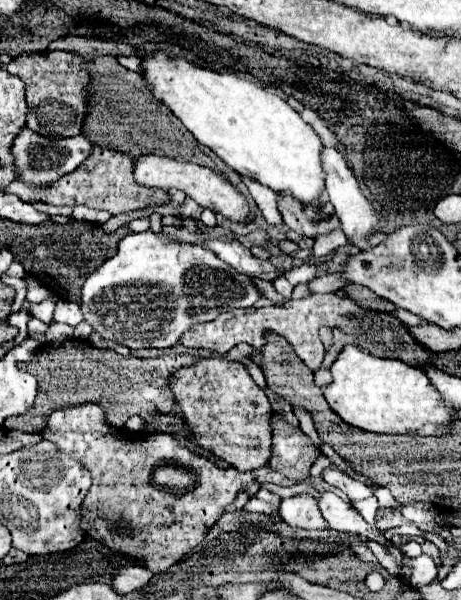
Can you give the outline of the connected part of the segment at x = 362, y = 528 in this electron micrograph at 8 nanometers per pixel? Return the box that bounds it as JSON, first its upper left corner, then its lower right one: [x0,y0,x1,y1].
[317,490,383,542]

